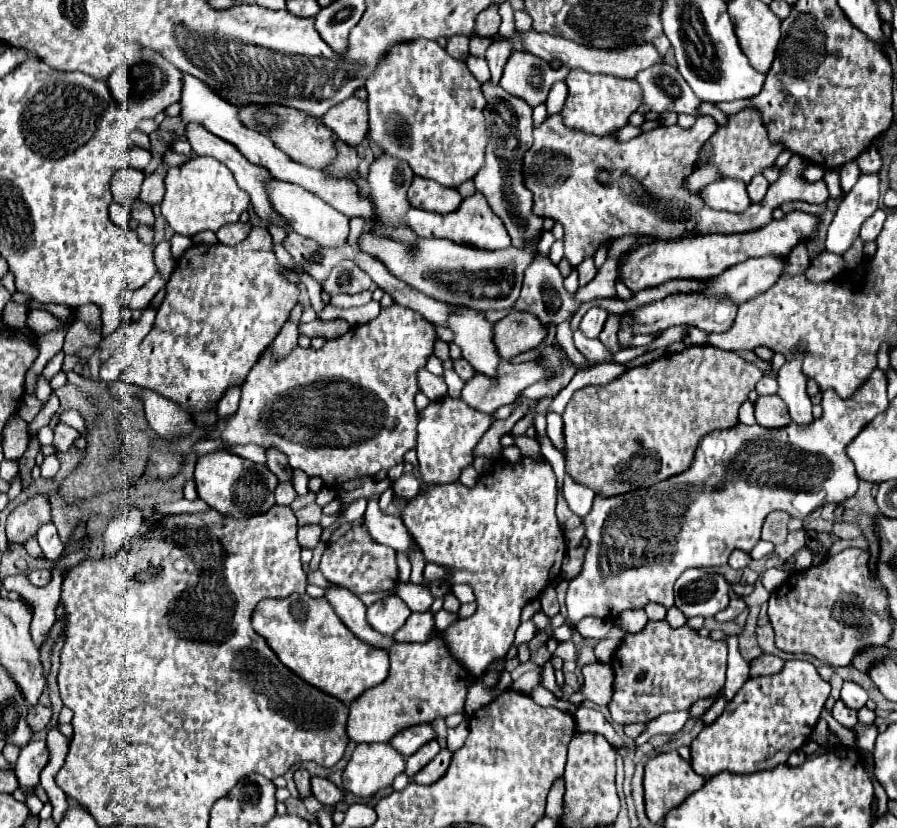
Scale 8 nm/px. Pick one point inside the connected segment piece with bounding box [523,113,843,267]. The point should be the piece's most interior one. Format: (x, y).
(598, 188)

